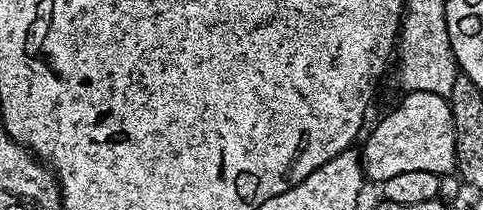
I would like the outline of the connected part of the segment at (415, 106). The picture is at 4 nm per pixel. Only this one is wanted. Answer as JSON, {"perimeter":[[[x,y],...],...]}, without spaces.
{"perimeter":[[[410,90],[404,95],[405,99],[370,132],[366,133],[365,147],[360,147],[359,157],[361,169],[365,171],[366,179],[370,183],[380,184],[391,180],[391,176],[402,172],[435,172],[442,176],[449,176],[457,168],[457,137],[455,124],[451,116],[449,99],[446,95],[422,90]]]}

